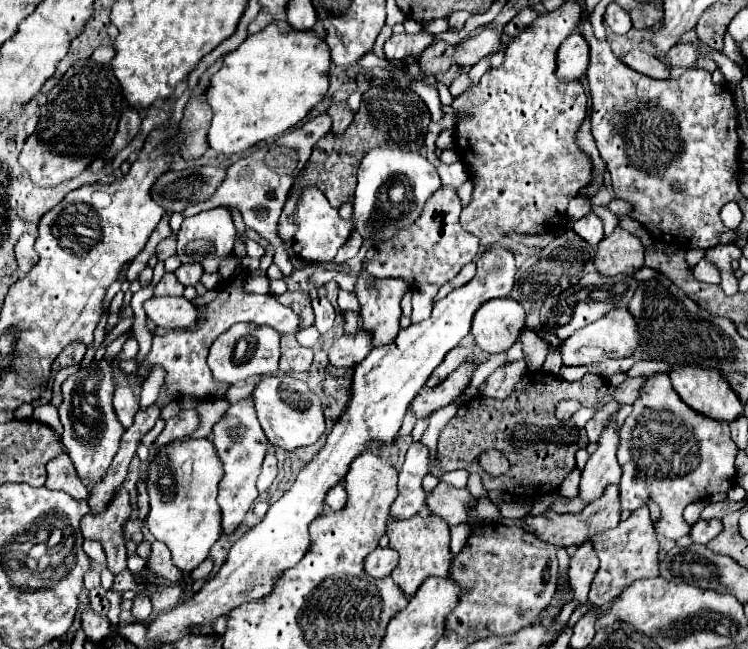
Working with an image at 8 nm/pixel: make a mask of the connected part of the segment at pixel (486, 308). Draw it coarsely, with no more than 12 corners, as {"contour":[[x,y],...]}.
{"contour":[[513,299],[481,305],[473,317],[475,343],[495,355],[525,327]]}

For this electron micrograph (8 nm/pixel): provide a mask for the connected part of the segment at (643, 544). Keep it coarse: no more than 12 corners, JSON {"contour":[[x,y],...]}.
{"contour":[[649,509],[593,537],[601,567],[589,603],[611,603],[627,583],[659,575]]}

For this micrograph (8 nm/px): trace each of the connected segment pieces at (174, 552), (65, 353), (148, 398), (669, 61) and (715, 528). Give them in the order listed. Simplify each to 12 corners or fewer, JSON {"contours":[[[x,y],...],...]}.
{"contours":[[[209,439],[149,465],[151,535],[185,575],[221,537]],[[83,343],[67,345],[55,365],[71,367],[77,365],[85,355]],[[155,367],[145,379],[141,409],[147,409],[157,401],[163,385],[163,371]],[[677,43],[665,55],[669,67],[695,67],[699,53]],[[699,519],[691,537],[695,543],[709,543],[723,531],[721,519]]]}

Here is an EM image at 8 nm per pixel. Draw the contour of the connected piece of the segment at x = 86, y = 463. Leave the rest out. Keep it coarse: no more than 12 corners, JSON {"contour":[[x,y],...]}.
{"contour":[[117,357],[69,375],[63,445],[93,489],[125,427],[113,411]]}

